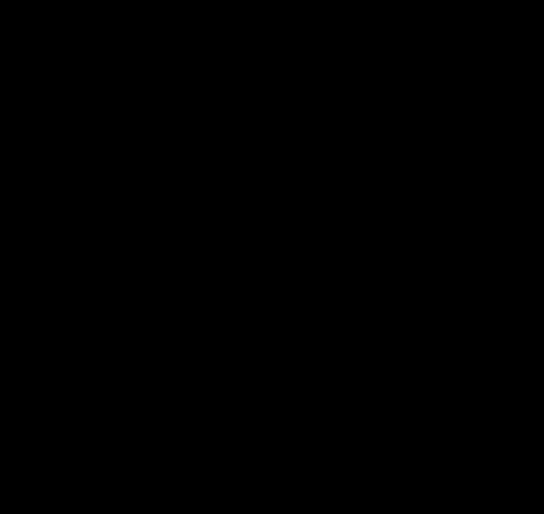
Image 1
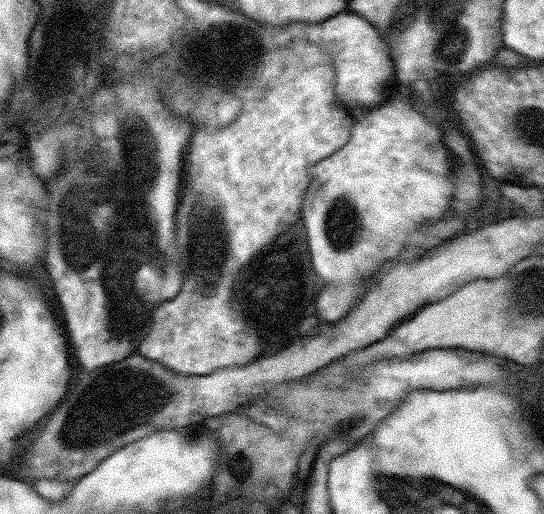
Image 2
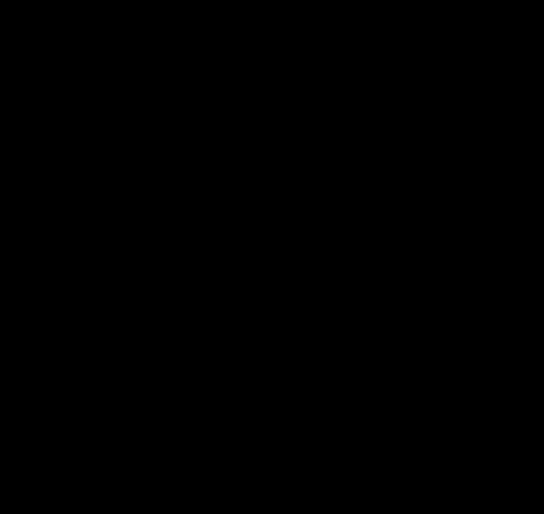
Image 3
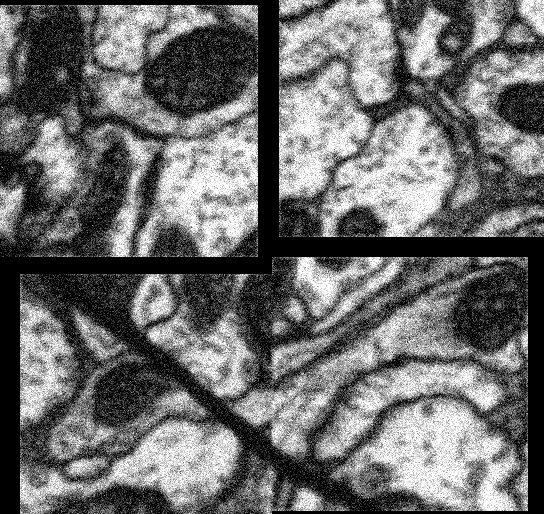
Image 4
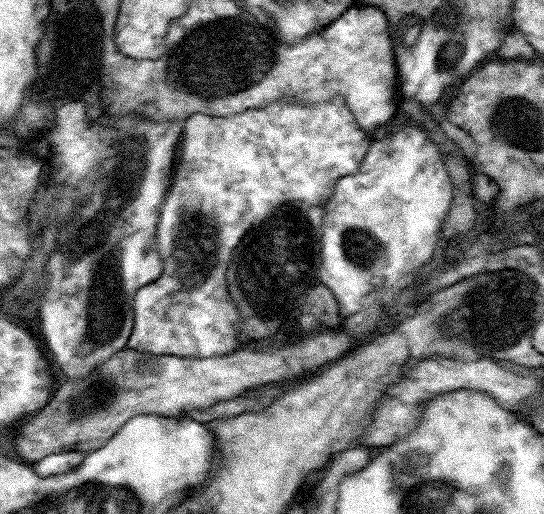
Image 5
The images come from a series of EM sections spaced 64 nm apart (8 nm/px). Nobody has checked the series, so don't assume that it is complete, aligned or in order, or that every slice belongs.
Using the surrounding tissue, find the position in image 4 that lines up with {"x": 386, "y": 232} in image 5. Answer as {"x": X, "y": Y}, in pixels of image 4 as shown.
{"x": 389, "y": 213}

